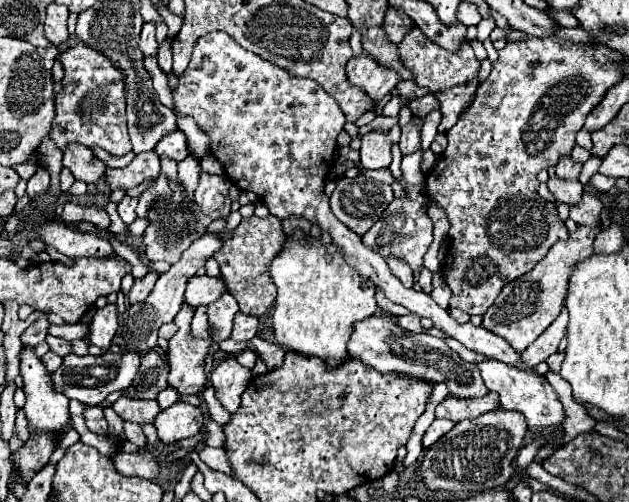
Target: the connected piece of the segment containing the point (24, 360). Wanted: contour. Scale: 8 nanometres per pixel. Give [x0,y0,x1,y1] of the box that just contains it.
[19,347,79,449]

